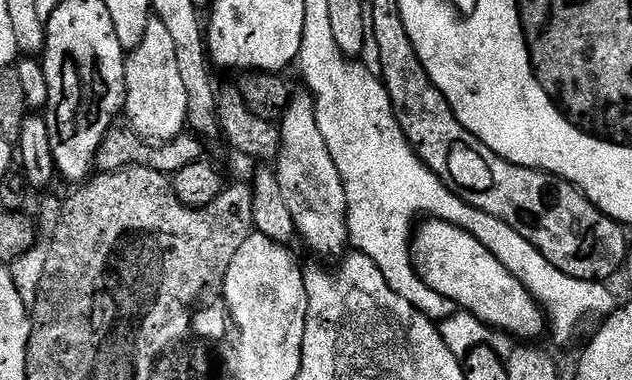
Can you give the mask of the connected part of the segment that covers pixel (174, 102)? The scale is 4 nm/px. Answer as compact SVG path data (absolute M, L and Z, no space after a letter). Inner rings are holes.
M151 18L148 29L144 29L144 41L126 57L126 106L125 118L136 134L155 144L167 143L187 130L188 89L180 78L176 61L176 45L169 35L164 21Z

